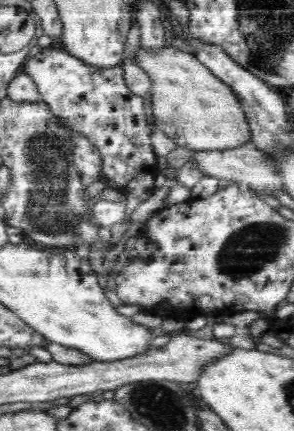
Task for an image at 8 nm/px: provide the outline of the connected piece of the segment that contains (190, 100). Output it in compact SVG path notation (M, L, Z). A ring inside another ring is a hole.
M169 47L160 53L150 54L139 49L137 64L148 73L153 87L151 98L155 125L162 132L174 139L178 146L196 152L226 151L236 149L251 142L252 127L248 121L247 110L238 93L222 78L218 77L208 66L204 65L194 54Z

